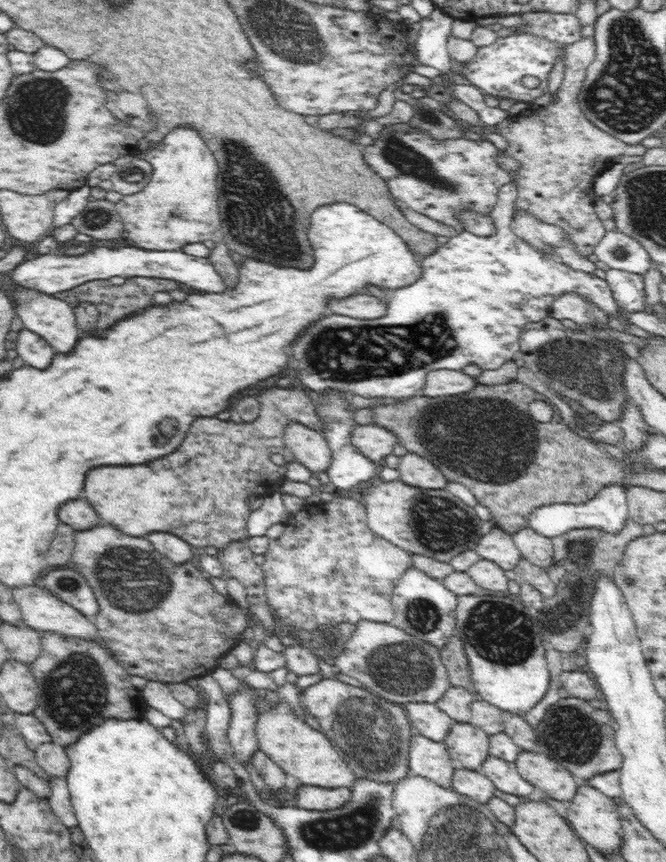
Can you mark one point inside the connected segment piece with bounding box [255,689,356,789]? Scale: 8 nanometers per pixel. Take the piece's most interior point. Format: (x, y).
(303, 752)

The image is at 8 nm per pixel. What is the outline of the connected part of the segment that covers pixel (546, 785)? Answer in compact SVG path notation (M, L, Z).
M521 750L515 763L518 772L538 793L554 800L571 801L579 786L572 773L545 754Z

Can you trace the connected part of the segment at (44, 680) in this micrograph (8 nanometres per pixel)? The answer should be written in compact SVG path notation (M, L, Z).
M41 632L41 653L30 663L38 686L37 705L33 713L44 724L51 742L66 748L87 730L103 723L107 718L139 719L148 707L141 691L130 683L131 675L98 640L67 638L56 632Z

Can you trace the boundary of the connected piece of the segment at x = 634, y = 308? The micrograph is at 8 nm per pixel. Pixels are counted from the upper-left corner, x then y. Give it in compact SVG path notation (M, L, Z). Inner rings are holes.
M616 269L606 270L605 273L605 281L612 291L612 296L616 301L617 308L619 308L616 316L618 320L627 322L626 314L628 314L628 312L642 312L648 310L644 302L645 293L642 274L632 274L631 272L624 272L623 270Z

